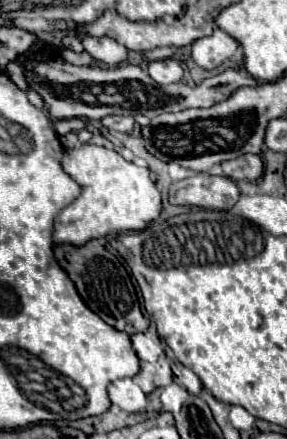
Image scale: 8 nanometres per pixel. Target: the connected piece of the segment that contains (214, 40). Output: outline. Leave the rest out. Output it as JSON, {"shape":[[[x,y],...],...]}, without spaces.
{"shape":[[[214,26],[214,32],[210,36],[192,42],[192,60],[198,66],[210,70],[220,66],[224,60],[228,60],[238,48],[240,44],[230,34]]]}

